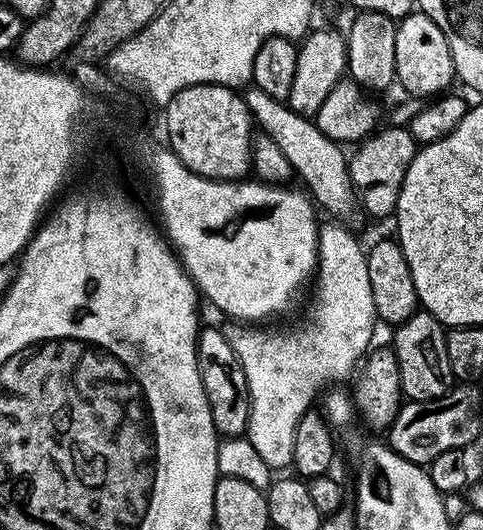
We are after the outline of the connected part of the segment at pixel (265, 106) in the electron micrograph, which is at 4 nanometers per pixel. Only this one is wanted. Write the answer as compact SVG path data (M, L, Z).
M255 85L249 86L243 96L255 126L263 134L274 137L274 145L278 145L286 161L290 161L295 178L305 183L303 186L313 204L321 212L329 211L332 217L344 217L340 215L348 215L352 210L355 212L358 207L356 189L348 176L348 159L340 152L343 151L341 144L323 135L309 116L294 113L287 102L270 97L270 93L262 93L262 89Z

